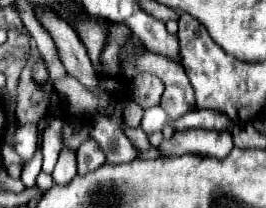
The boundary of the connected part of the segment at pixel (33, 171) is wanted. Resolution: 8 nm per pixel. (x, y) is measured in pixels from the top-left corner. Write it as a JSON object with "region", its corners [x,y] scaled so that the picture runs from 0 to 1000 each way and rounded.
{"region":[[[147,712],[147,740],[132,740],[132,760],[79,817],[79,865],[94,875],[94,904],[132,894],[132,865],[154,827],[154,779],[162,779],[162,740],[154,740],[154,712]]]}

